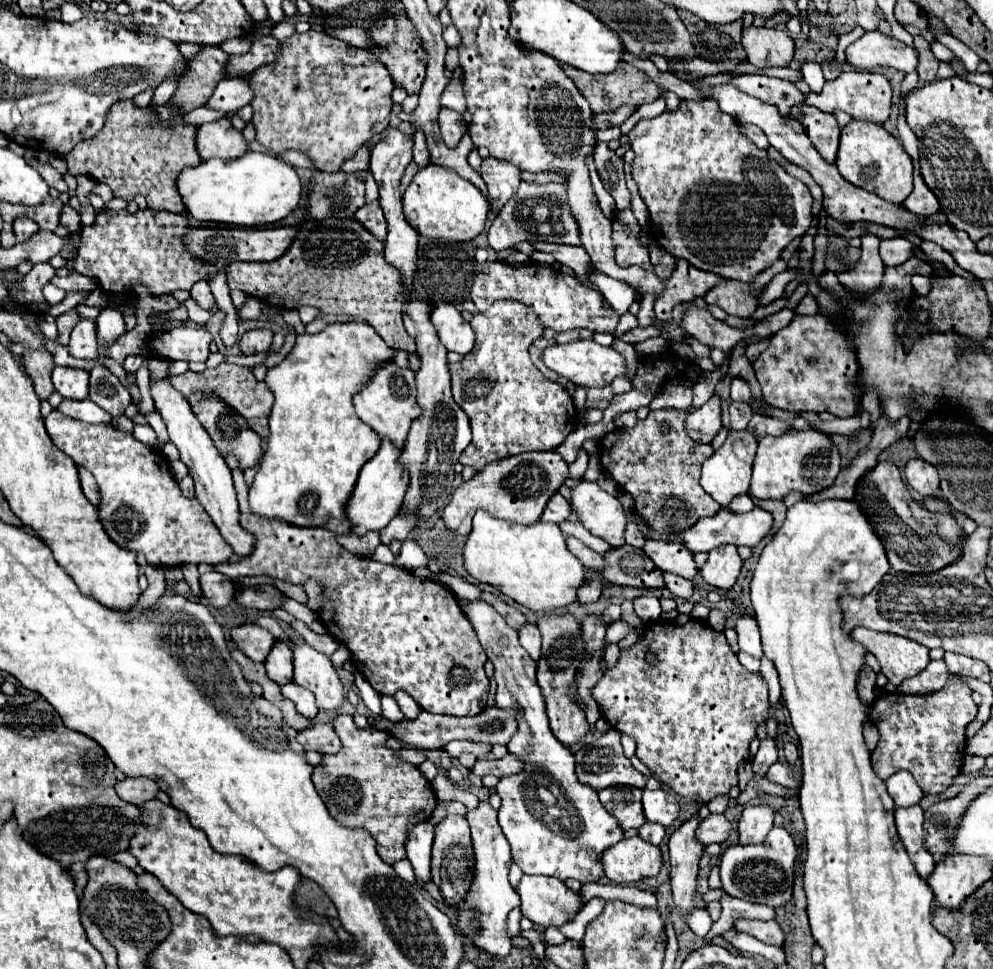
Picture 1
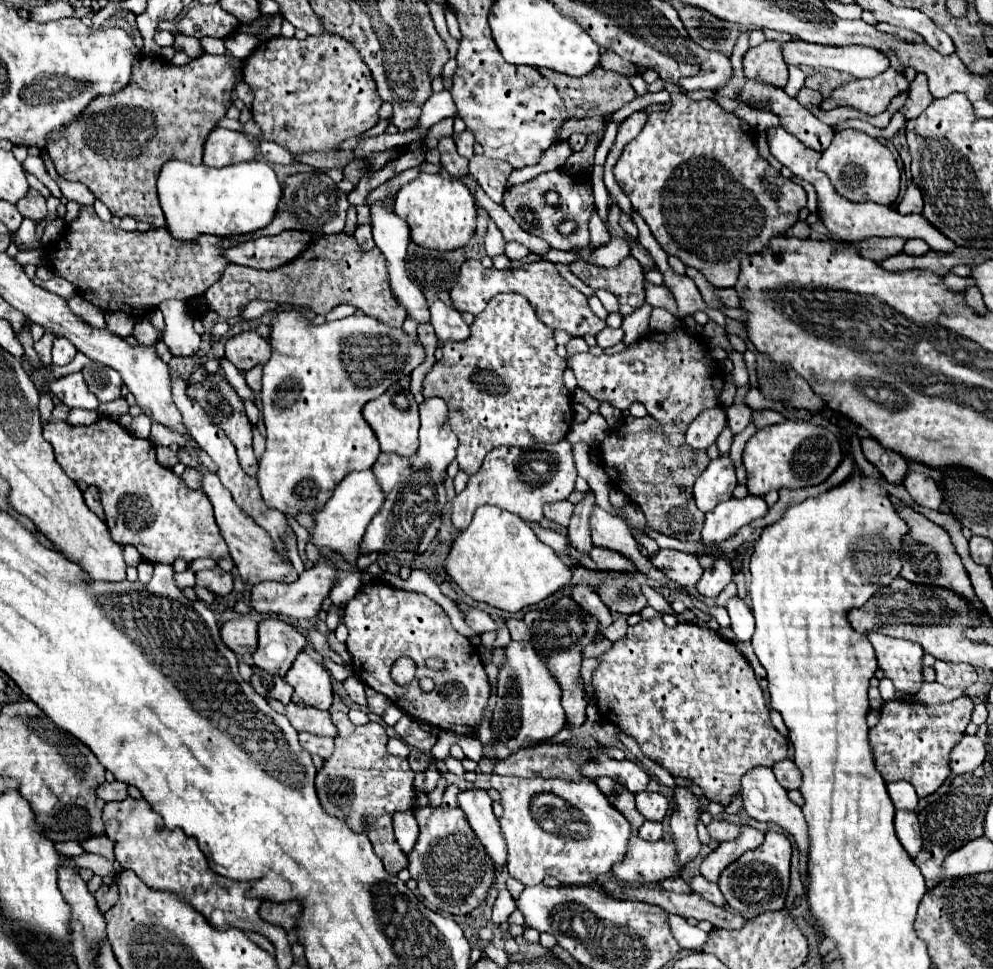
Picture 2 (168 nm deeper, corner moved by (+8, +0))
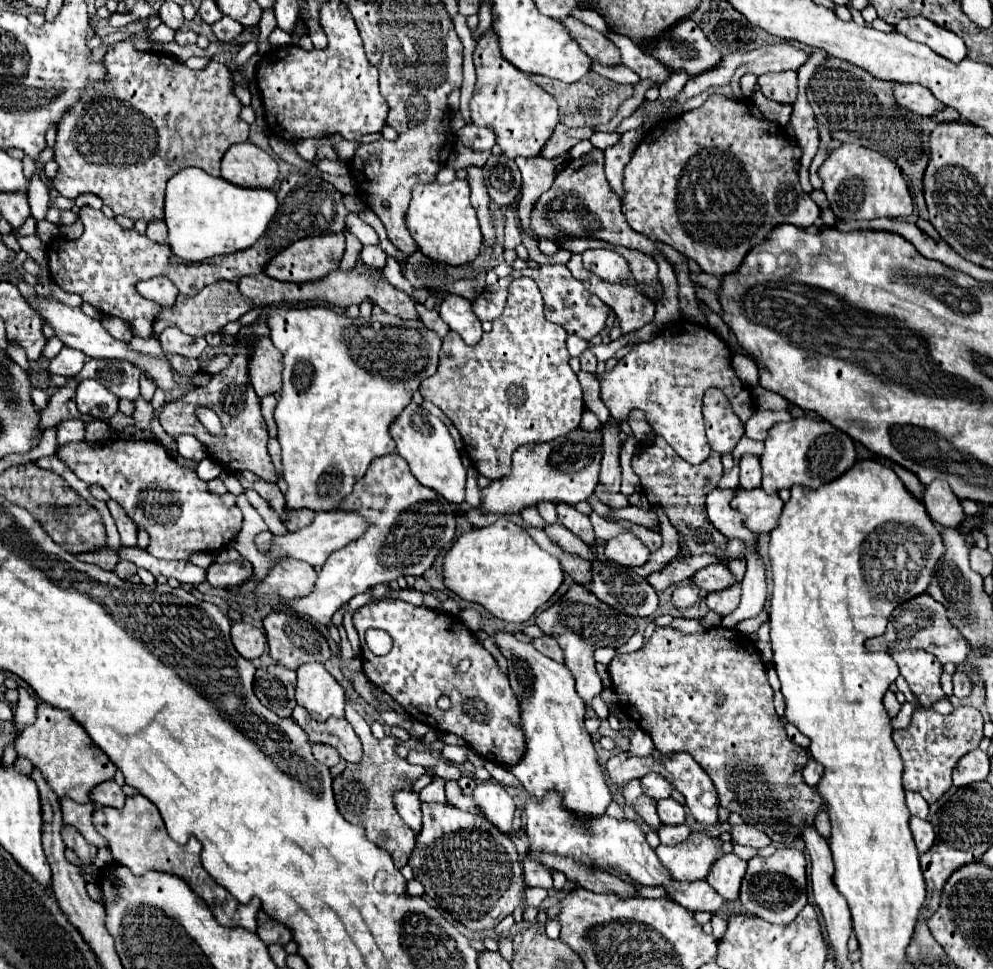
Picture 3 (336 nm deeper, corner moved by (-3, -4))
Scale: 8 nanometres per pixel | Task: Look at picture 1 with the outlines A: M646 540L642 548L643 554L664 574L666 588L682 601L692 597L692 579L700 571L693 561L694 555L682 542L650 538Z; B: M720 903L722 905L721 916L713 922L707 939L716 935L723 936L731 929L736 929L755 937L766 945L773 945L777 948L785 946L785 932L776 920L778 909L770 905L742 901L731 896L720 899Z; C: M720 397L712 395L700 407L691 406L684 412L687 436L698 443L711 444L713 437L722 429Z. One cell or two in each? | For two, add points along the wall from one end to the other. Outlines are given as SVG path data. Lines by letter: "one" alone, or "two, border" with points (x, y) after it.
A: two, border (664, 574), (671, 572), (691, 580)
B: two, border (775, 920), (740, 918), (733, 925), (734, 928)
C: one

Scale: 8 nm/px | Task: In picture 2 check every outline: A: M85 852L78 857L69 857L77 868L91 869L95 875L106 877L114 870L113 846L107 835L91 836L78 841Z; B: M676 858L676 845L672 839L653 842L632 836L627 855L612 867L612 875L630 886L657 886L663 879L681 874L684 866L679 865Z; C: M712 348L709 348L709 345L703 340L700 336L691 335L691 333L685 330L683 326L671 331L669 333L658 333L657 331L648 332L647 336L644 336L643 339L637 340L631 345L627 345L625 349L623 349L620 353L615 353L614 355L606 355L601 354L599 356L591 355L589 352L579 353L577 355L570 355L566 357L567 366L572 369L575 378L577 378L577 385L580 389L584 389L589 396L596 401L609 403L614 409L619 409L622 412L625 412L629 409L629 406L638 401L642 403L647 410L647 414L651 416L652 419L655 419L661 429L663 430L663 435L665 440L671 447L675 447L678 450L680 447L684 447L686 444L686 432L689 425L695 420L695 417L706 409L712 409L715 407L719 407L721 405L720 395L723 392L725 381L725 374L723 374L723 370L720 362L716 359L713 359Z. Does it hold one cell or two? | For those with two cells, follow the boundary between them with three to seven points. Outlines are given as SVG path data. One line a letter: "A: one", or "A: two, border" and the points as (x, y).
A: two, border (85, 852), (100, 854), (113, 861)
B: one
C: one

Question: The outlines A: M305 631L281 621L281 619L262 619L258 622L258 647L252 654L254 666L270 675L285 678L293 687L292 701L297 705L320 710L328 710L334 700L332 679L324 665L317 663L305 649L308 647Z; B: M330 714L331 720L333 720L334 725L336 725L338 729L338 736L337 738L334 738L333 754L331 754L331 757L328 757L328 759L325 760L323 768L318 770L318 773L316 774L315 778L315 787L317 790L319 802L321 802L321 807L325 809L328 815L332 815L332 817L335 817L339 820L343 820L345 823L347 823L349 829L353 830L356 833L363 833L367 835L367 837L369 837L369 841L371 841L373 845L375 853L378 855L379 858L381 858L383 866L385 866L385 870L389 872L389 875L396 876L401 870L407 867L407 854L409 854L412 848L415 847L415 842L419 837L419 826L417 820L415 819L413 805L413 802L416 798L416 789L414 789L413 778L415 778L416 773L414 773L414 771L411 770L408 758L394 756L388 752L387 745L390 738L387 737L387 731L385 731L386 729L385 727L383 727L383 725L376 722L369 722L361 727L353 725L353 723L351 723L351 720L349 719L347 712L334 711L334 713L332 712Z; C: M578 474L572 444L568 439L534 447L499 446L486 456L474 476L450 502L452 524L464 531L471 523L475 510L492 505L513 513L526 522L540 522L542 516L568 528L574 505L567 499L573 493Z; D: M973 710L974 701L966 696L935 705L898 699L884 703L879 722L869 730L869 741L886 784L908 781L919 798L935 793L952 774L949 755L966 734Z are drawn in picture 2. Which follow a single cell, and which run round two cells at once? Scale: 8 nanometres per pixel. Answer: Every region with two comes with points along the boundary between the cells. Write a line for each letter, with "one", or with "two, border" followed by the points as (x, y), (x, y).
A: two, border (304, 650), (294, 659), (284, 674), (285, 677)
B: two, border (413, 810), (398, 811), (391, 818), (396, 841), (406, 854)
C: two, border (566, 500), (547, 502), (543, 506), (544, 515)
D: one

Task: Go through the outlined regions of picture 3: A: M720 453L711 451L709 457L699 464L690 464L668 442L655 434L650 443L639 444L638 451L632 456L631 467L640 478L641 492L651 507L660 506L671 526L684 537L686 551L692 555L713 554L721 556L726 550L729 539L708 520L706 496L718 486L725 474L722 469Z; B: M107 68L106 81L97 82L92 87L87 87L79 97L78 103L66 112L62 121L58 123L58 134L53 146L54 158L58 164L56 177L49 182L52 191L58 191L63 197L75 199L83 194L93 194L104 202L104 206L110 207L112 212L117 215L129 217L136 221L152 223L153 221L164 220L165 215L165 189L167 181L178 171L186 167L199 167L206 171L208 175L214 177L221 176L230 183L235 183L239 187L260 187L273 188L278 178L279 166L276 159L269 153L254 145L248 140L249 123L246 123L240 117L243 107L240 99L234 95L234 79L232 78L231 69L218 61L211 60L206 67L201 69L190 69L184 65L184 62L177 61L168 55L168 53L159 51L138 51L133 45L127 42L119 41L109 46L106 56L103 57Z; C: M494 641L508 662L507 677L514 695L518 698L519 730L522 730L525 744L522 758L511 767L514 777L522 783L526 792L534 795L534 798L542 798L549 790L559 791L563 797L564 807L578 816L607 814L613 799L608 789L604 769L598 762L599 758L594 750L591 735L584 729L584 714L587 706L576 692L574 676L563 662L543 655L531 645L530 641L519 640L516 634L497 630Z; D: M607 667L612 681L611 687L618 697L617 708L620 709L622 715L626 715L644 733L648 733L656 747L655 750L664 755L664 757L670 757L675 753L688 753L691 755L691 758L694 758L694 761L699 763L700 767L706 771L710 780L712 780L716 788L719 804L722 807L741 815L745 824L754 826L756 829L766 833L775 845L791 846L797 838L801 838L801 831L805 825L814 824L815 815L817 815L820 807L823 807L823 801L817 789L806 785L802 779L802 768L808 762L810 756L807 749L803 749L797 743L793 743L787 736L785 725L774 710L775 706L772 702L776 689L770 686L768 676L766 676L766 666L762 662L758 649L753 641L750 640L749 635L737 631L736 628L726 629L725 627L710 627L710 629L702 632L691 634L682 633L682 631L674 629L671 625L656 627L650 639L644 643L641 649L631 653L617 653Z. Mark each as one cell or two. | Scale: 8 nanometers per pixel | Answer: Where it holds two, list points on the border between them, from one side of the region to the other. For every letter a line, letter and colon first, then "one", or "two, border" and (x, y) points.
A: one
B: two, border (247, 140), (234, 142), (225, 151), (220, 159), (221, 175)
C: one
D: one

